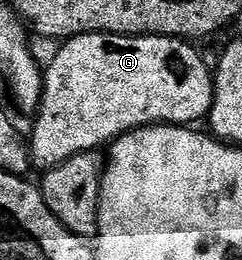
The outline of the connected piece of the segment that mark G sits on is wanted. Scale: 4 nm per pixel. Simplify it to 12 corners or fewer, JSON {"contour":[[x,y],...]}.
{"contour":[[77,34],[43,74],[32,167],[215,99],[190,41]]}

